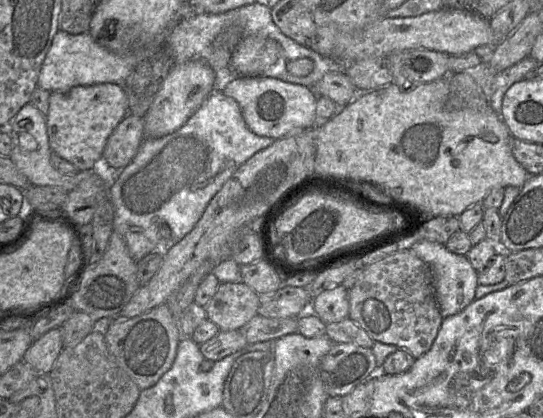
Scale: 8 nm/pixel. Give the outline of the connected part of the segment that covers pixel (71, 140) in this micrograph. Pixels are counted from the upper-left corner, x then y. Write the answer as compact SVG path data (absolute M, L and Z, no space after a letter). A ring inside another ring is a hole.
M101 83L91 86L75 86L66 91L51 92L49 108L45 115L48 141L51 150L71 162L78 171L96 169L101 165L107 139L128 114L128 100L121 85Z

